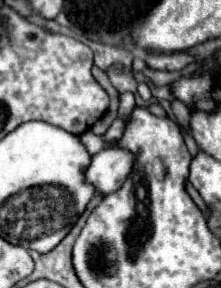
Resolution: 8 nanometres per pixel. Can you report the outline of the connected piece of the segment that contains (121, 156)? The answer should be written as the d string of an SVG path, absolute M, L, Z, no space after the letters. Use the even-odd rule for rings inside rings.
M106 147L92 157L90 167L86 169L88 181L96 187L96 193L108 195L122 187L124 179L132 171L136 157L122 147Z

